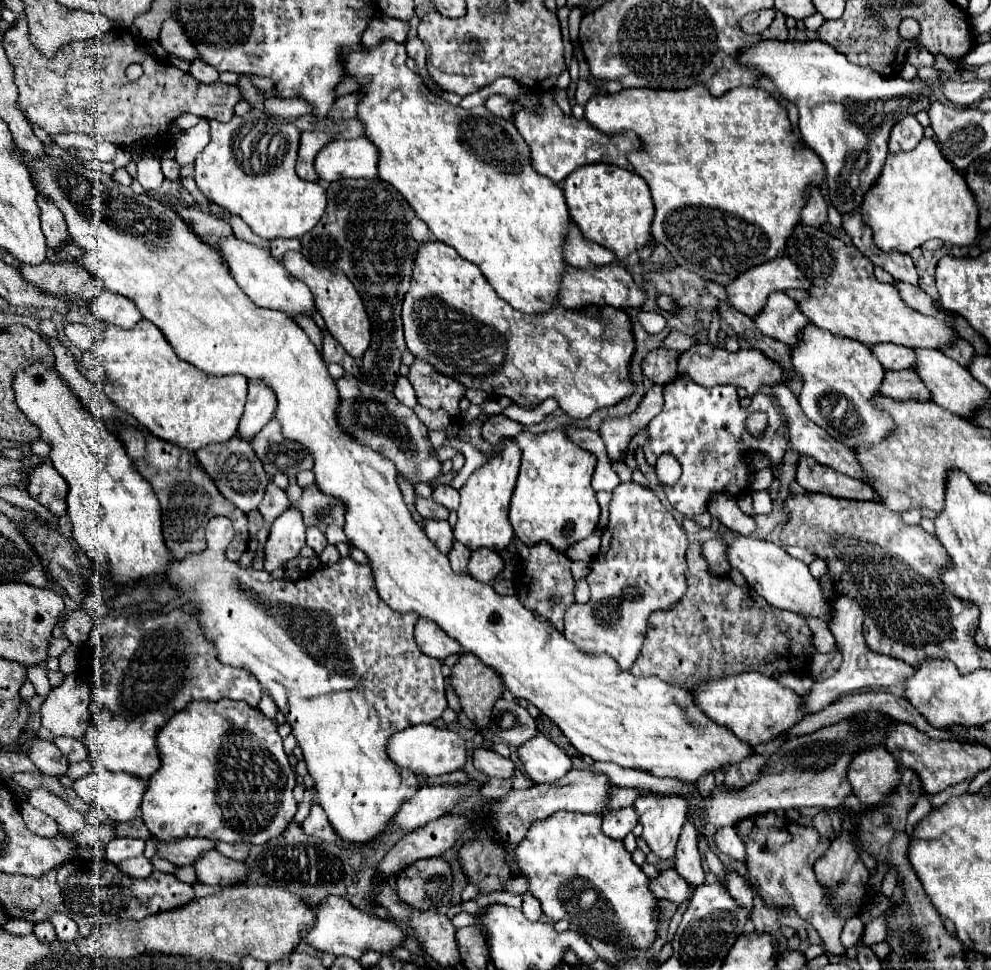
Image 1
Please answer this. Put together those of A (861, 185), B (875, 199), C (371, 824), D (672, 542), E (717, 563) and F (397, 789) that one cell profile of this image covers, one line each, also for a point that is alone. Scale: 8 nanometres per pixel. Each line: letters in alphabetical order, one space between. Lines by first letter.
A
B
C F
D
E

